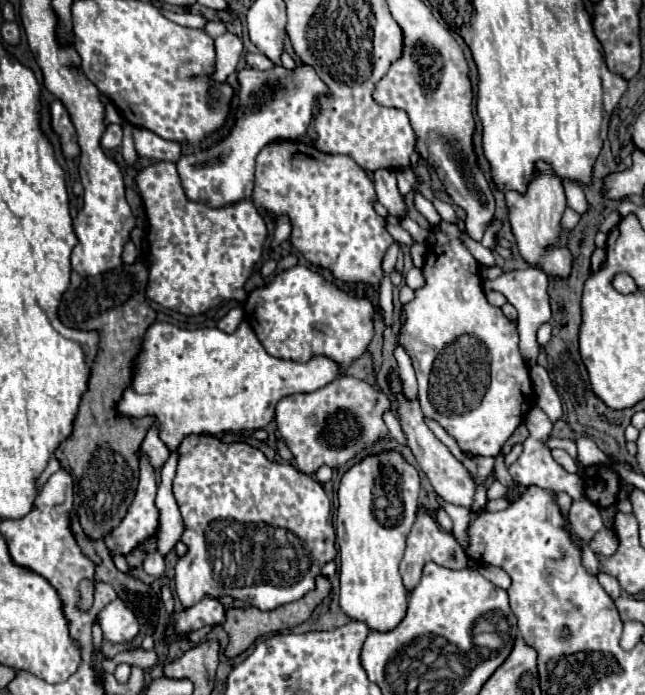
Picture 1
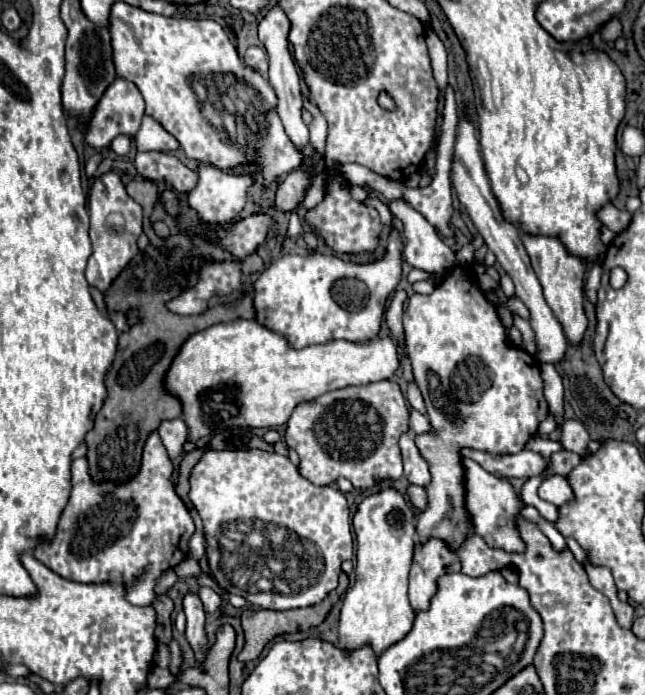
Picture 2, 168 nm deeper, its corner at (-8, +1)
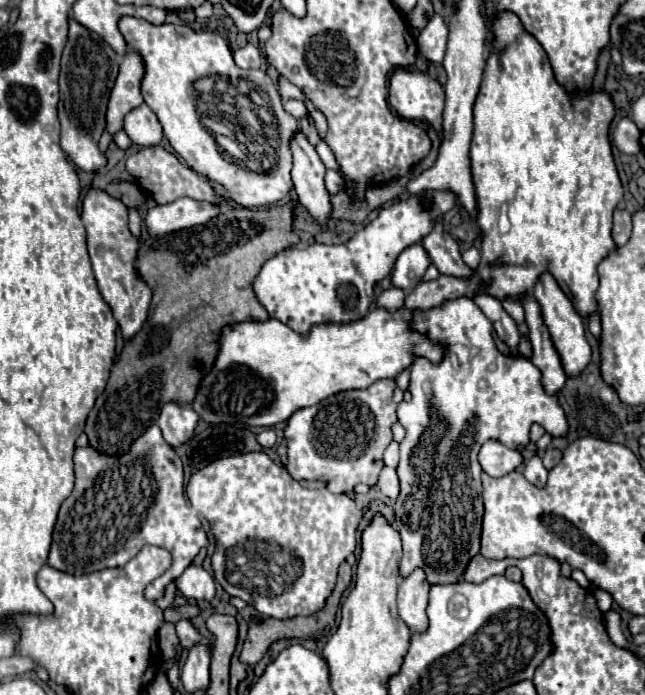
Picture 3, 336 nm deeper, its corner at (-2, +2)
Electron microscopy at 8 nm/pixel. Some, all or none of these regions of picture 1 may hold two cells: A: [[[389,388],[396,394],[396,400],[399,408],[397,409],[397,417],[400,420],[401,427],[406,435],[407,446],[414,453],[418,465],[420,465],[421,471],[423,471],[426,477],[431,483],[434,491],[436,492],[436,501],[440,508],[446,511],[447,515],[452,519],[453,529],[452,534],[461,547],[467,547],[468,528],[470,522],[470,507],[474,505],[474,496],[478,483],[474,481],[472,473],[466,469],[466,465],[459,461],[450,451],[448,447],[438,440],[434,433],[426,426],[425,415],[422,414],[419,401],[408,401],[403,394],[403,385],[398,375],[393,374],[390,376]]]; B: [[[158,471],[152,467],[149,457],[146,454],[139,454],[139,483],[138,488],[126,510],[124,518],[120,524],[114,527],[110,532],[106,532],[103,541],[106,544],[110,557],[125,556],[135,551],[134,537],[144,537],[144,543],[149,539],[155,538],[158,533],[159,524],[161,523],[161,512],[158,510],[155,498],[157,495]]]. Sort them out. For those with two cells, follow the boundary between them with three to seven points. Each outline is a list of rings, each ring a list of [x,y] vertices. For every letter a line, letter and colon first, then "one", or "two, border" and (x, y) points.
A: two, border (437, 495), (452, 504), (464, 506), (469, 510)
B: one

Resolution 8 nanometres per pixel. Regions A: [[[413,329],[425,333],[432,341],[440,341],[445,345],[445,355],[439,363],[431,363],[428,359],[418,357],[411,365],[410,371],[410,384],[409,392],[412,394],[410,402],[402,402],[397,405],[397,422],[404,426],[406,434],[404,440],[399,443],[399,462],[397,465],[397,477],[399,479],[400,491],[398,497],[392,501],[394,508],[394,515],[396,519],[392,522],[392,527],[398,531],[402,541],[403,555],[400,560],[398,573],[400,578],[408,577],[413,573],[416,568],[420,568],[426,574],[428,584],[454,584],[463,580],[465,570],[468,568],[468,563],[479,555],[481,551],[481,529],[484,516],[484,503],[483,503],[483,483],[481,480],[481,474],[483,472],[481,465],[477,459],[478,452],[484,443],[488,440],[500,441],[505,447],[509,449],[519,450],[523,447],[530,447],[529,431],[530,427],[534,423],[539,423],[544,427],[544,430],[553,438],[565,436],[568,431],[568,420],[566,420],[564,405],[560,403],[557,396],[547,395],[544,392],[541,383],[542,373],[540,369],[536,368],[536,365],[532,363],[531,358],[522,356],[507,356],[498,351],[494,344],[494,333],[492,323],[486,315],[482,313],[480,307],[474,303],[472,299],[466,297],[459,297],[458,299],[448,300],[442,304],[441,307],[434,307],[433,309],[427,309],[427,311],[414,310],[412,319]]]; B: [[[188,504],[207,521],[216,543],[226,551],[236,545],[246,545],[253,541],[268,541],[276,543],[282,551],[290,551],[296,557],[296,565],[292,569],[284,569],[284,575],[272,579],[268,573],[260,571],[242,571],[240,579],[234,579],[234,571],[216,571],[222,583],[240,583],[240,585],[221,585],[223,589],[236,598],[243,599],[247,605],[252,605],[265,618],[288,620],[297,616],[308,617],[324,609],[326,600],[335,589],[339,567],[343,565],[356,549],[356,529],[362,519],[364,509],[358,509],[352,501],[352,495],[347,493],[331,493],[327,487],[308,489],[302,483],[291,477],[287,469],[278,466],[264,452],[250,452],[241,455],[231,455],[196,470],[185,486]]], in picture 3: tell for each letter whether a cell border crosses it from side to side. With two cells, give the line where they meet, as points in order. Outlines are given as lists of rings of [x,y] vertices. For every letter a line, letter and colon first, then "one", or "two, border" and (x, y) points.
A: one
B: one

